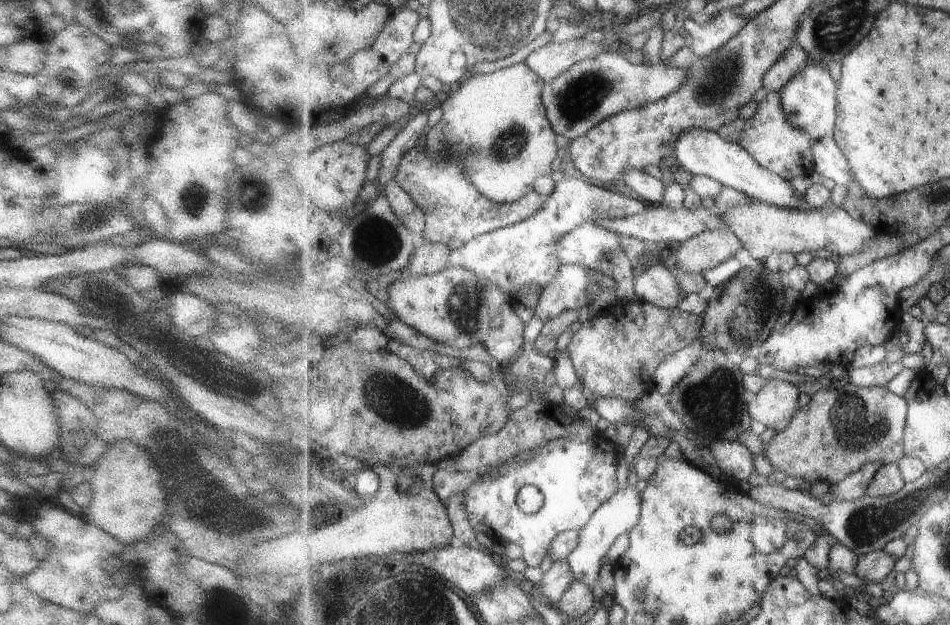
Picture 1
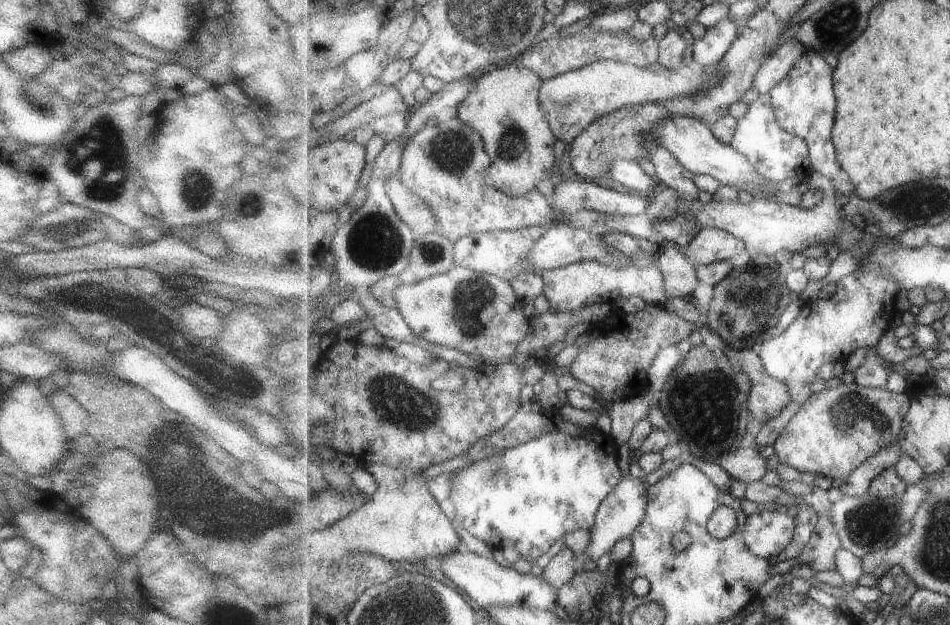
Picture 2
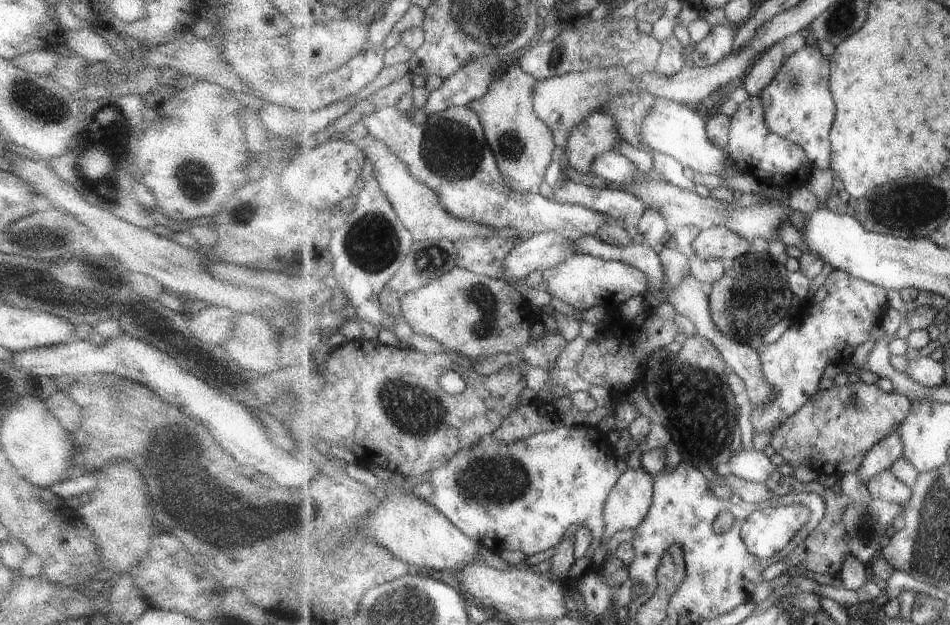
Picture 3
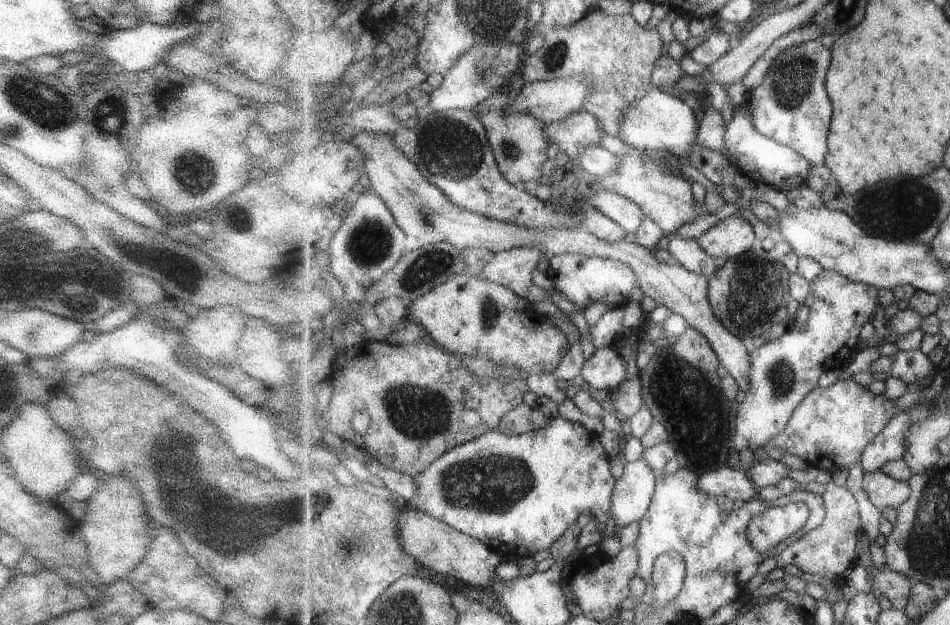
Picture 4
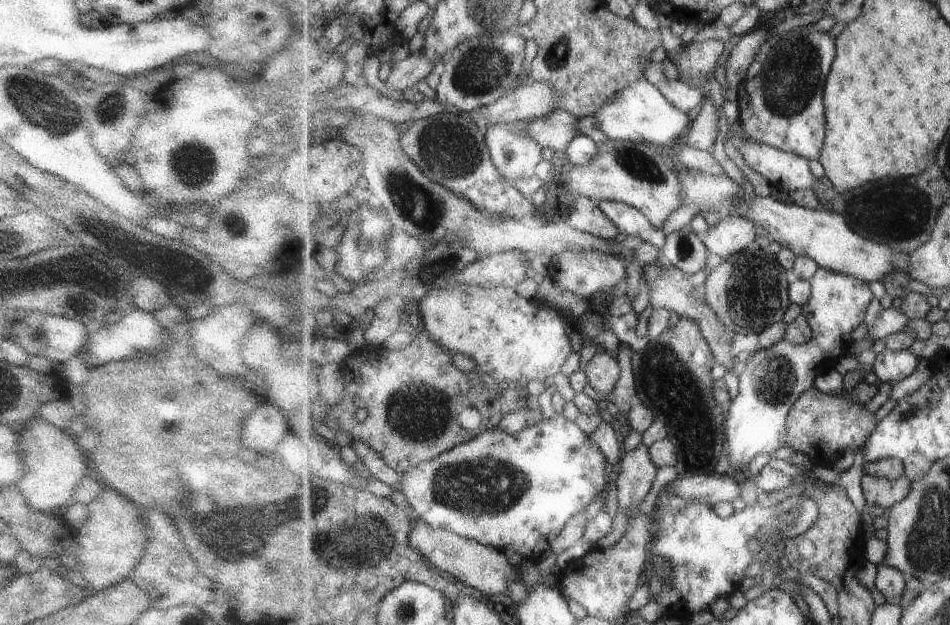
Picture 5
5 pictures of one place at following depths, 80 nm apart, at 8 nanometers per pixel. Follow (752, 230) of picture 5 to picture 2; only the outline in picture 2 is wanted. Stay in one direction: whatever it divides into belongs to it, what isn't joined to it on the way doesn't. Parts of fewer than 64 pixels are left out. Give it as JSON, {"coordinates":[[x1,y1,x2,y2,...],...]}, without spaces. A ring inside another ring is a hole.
{"coordinates":[[703,227,685,247,686,259,694,267,729,261,745,250,745,244,739,238,717,227]]}

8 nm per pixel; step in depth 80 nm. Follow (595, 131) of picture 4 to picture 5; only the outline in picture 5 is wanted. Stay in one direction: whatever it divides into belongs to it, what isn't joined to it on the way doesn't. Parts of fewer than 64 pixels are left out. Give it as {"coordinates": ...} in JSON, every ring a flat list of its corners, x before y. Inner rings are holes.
{"coordinates":[[555,111,549,116,528,120,527,132,541,146,565,153,569,145,582,135,579,118,569,111]]}

